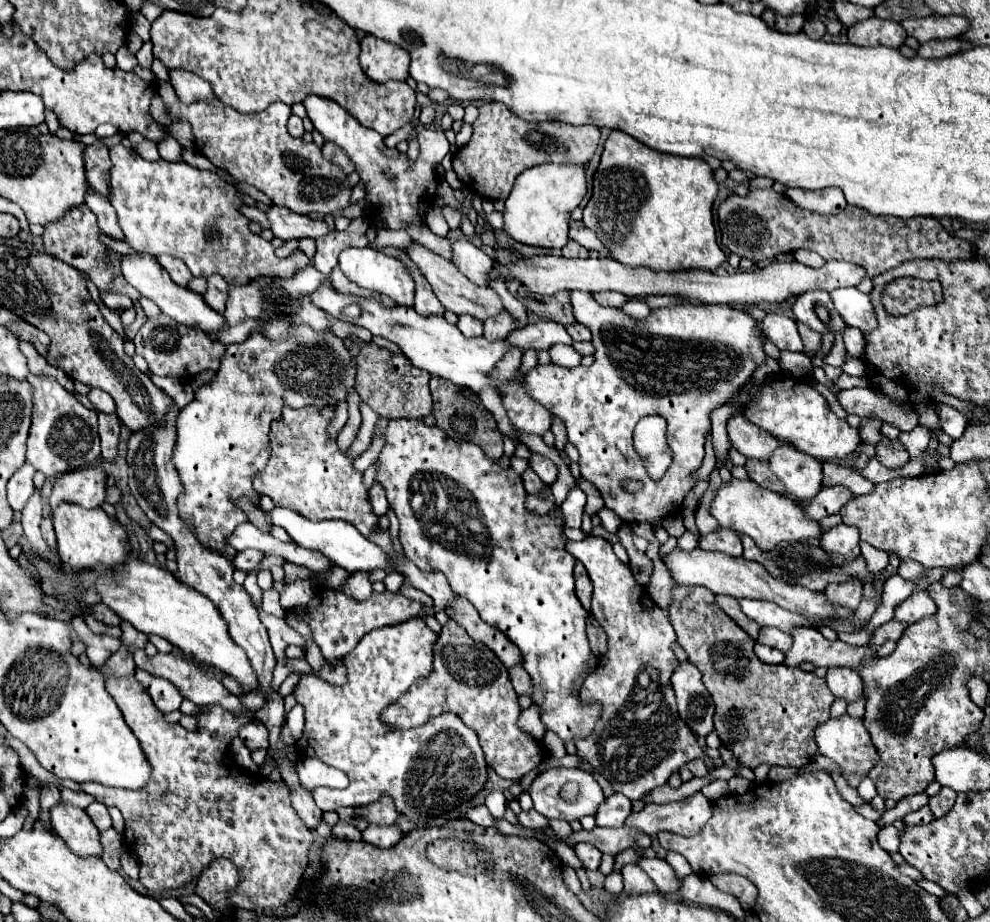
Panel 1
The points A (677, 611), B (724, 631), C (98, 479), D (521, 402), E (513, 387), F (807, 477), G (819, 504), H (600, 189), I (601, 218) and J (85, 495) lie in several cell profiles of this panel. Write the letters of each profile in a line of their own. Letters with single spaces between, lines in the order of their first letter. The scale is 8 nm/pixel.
A B
C J
D E
F
G
H I

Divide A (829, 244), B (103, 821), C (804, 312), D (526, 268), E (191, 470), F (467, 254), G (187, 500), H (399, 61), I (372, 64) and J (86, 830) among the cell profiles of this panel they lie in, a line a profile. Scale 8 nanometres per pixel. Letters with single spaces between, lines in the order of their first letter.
A
B
C
D
E G
F
H I
J

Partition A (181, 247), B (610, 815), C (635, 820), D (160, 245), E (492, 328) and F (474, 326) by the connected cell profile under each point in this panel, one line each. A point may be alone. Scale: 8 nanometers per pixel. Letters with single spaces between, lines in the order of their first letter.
A D
B
C
E
F

